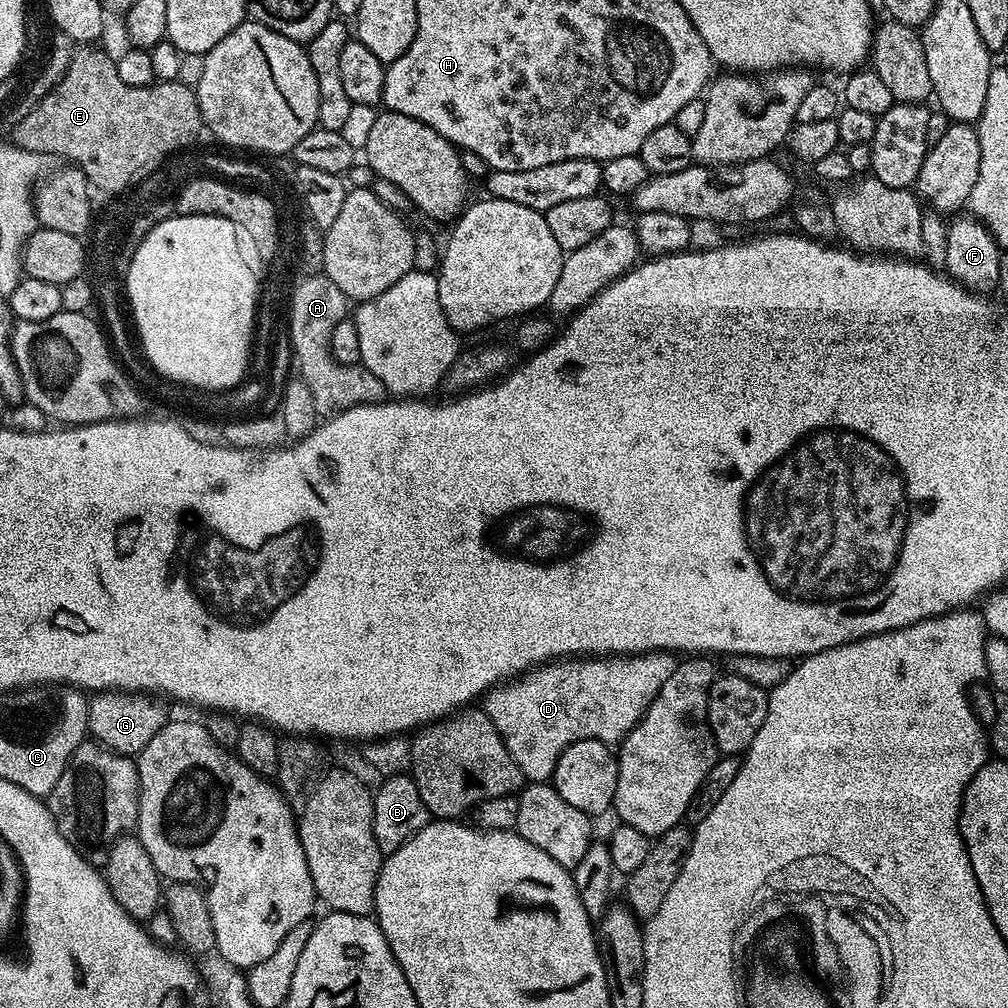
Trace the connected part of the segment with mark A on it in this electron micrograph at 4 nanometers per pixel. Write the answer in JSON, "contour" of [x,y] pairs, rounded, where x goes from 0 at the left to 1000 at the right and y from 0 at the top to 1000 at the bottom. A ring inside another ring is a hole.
{"contour":[[[320,272],[304,274],[297,280],[299,282],[290,290],[290,318],[287,319],[286,325],[290,328],[290,349],[294,352],[295,359],[298,360],[296,373],[308,385],[315,409],[332,411],[356,401],[378,400],[383,390],[379,379],[375,379],[375,375],[371,375],[367,367],[363,367],[357,361],[337,361],[327,351],[327,331],[331,331],[331,323],[335,323],[335,319],[342,317],[347,310],[345,294],[339,292],[339,288],[335,288],[335,284],[331,284],[331,280],[327,280],[327,276]]]}

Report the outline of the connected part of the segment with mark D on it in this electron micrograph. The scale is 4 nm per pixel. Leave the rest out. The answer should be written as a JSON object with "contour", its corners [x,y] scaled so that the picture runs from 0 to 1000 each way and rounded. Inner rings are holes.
{"contour":[[[666,647],[619,649],[614,653],[557,653],[551,657],[537,659],[536,662],[529,663],[527,667],[522,667],[513,674],[505,675],[489,683],[487,687],[479,691],[478,704],[486,712],[486,716],[490,716],[494,728],[502,736],[502,744],[506,744],[506,748],[510,752],[512,759],[516,761],[516,767],[519,768],[521,775],[544,776],[547,775],[548,766],[552,762],[552,753],[565,740],[569,740],[569,736],[596,734],[598,738],[604,740],[614,739],[615,735],[622,730],[624,724],[639,711],[641,704],[645,700],[645,696],[649,696],[653,685],[657,685],[657,680],[661,678],[661,673],[665,673],[665,669],[669,669],[672,658],[672,652]]]}

